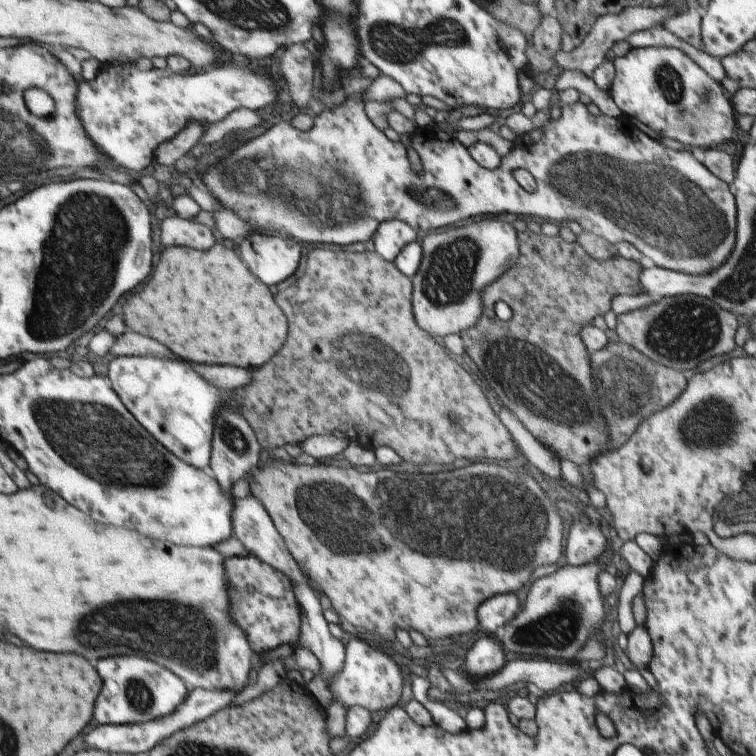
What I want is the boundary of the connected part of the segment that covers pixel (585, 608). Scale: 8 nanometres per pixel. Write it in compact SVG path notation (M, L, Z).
M598 560L586 565L564 566L560 570L556 568L552 576L538 578L530 586L524 610L520 610L520 596L512 592L498 594L496 598L484 602L484 610L480 610L483 632L486 630L488 634L495 633L505 650L518 654L540 654L552 660L574 658L585 648L591 637L600 637L603 634L606 609L604 610L605 601L602 598L599 577L604 568Z

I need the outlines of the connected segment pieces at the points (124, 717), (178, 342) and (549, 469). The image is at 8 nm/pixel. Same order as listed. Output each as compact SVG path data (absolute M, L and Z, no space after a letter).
M114 656L100 660L106 688L96 708L96 720L102 725L148 723L176 715L191 697L191 688L172 670L142 658L142 656Z
M221 240L210 252L200 252L200 250L184 248L184 246L166 248L162 256L162 264L156 268L156 274L146 286L146 290L130 298L124 318L134 330L164 342L178 356L184 356L190 362L258 368L283 349L290 333L287 316L282 314L282 310L276 306L274 300L268 286L262 284L256 276L252 276L246 264L238 258L238 253L232 252L228 243Z
M505 408L501 409L500 418L504 418L508 426L512 426L512 434L516 434L516 443L528 462L550 478L562 478L561 459L555 452L546 449L526 430L518 418L513 418Z

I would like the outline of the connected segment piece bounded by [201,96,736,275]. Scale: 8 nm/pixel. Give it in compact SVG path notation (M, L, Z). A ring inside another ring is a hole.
M352 96L348 97L347 101L334 110L313 110L314 124L312 130L302 132L296 130L294 126L280 122L272 128L268 128L264 134L252 138L250 142L238 146L236 151L230 154L227 158L221 160L218 164L209 168L205 173L201 173L202 182L204 182L208 190L213 193L214 197L222 204L224 209L238 212L238 210L246 210L248 216L252 216L254 220L258 220L260 224L280 224L282 232L268 228L264 230L266 235L291 235L292 238L300 239L299 242L328 242L328 244L340 244L346 246L352 242L372 242L372 238L379 231L379 227L384 222L391 222L393 219L406 222L415 230L436 230L436 228L444 228L444 226L460 226L460 222L472 222L472 218L484 218L486 214L518 214L518 216L538 216L538 218L546 218L560 224L563 221L576 221L585 232L590 232L606 239L608 244L618 245L620 242L628 242L632 244L642 255L651 258L656 266L677 271L680 273L688 273L692 275L702 275L704 273L712 273L712 270L718 269L720 264L728 262L728 256L734 248L734 228L736 228L736 204L734 204L734 196L728 188L728 184L719 180L704 164L701 164L691 152L682 152L678 150L670 150L658 141L652 139L649 135L644 134L631 124L627 124L626 118L618 120L610 116L592 116L584 104L580 101L575 104L563 104L561 107L562 114L558 120L552 120L542 126L536 128L535 131L519 136L514 142L512 151L504 157L504 162L495 170L489 170L486 167L480 166L474 159L471 158L470 152L458 139L453 135L448 135L442 130L433 128L420 129L412 134L412 148L420 155L422 161L422 172L414 172L412 164L408 158L408 150L406 146L399 142L392 142L380 131L365 114L365 102L362 98ZM524 168L534 177L536 181L536 190L534 192L526 192L514 178L514 169Z

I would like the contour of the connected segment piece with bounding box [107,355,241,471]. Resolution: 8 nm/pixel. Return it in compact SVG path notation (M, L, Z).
M156 355L118 356L107 362L108 377L139 422L180 459L210 471L214 432L221 413L229 407L241 414L234 391L225 391L188 362Z

